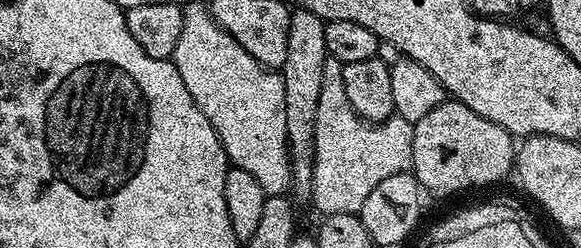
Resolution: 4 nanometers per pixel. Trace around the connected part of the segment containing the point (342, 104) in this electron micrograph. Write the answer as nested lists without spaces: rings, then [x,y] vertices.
[[[328,57],[325,77],[321,80],[321,97],[317,100],[315,164],[309,202],[323,217],[337,213],[358,215],[361,205],[365,205],[365,197],[369,197],[385,177],[393,177],[393,173],[408,170],[411,165],[411,127],[364,123],[353,105],[349,105],[349,97],[345,97],[342,72],[343,64]]]

